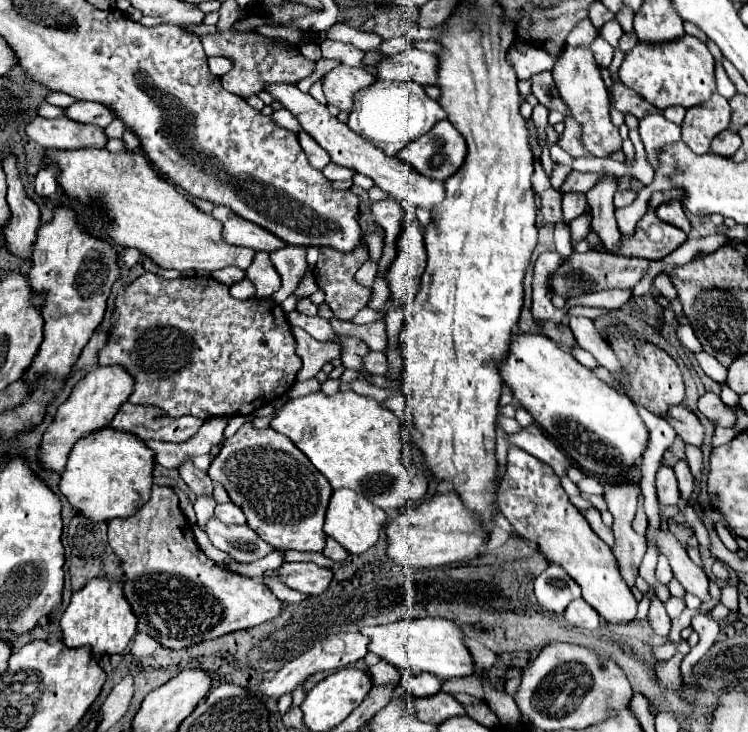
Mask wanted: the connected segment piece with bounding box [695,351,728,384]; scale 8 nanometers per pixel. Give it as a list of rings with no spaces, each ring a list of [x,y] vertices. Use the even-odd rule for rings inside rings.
[[[702,351],[695,353],[695,357],[703,371],[718,383],[725,384],[728,369],[724,368],[714,357]]]

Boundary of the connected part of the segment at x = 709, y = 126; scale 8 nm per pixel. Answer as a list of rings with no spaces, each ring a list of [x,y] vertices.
[[[714,92],[710,102],[702,106],[692,106],[686,110],[686,118],[682,122],[682,140],[696,154],[706,154],[710,140],[730,126],[732,112],[728,100]]]

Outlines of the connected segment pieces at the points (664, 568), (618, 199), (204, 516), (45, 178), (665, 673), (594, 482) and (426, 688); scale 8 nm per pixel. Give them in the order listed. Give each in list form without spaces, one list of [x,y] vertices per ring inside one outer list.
[[[660,556],[658,568],[656,568],[656,578],[658,578],[662,584],[668,584],[672,576],[674,576],[674,574],[672,574],[672,570],[670,570],[670,566],[668,566],[668,560],[666,560],[664,556]]]
[[[626,190],[626,192],[616,192],[614,194],[614,206],[616,208],[624,208],[624,206],[630,206],[632,202],[636,200],[636,192],[632,192],[632,190]]]
[[[202,494],[196,498],[194,502],[194,510],[196,510],[196,516],[198,516],[198,526],[204,530],[204,524],[208,520],[208,516],[212,516],[214,512],[214,506],[216,506],[216,500],[212,494]]]
[[[54,166],[50,168],[40,168],[36,182],[34,182],[34,192],[42,198],[50,198],[58,190],[58,170]]]
[[[676,652],[670,660],[658,664],[658,676],[662,678],[662,686],[666,686],[666,690],[678,690],[682,676],[680,676],[680,662],[682,662],[682,654]]]
[[[585,476],[577,486],[583,494],[598,494],[598,496],[602,496],[602,486],[594,476]]]
[[[402,670],[400,674],[402,674],[402,682],[400,682],[402,688],[408,690],[416,698],[426,698],[440,692],[442,682],[434,678],[434,674],[412,674],[406,670]]]

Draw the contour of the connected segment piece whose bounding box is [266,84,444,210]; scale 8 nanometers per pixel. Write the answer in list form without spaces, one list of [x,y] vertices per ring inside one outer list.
[[[272,84],[266,88],[278,102],[284,104],[284,108],[288,108],[300,122],[300,126],[330,154],[332,162],[352,168],[364,176],[370,176],[374,180],[374,184],[378,188],[382,188],[384,192],[388,192],[392,198],[400,200],[408,200],[414,206],[422,206],[426,210],[430,210],[434,204],[444,200],[444,184],[436,182],[432,178],[426,178],[422,174],[418,174],[416,170],[410,170],[406,166],[406,162],[400,162],[398,158],[390,158],[386,154],[382,154],[382,150],[378,150],[376,146],[372,146],[370,142],[366,142],[364,138],[360,138],[356,132],[350,132],[350,128],[340,122],[338,118],[332,118],[328,114],[328,108],[322,106],[320,102],[316,102],[310,94],[304,94],[298,90],[298,86],[288,86],[288,84]]]

